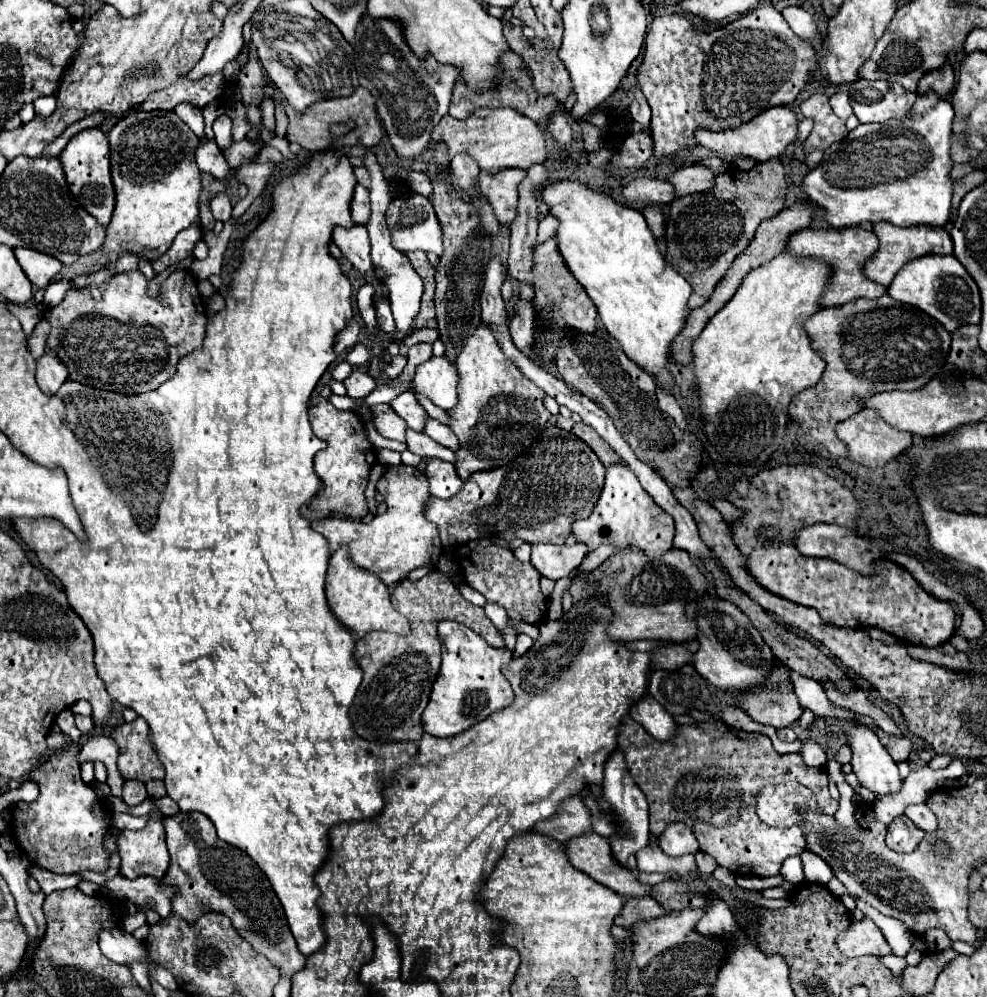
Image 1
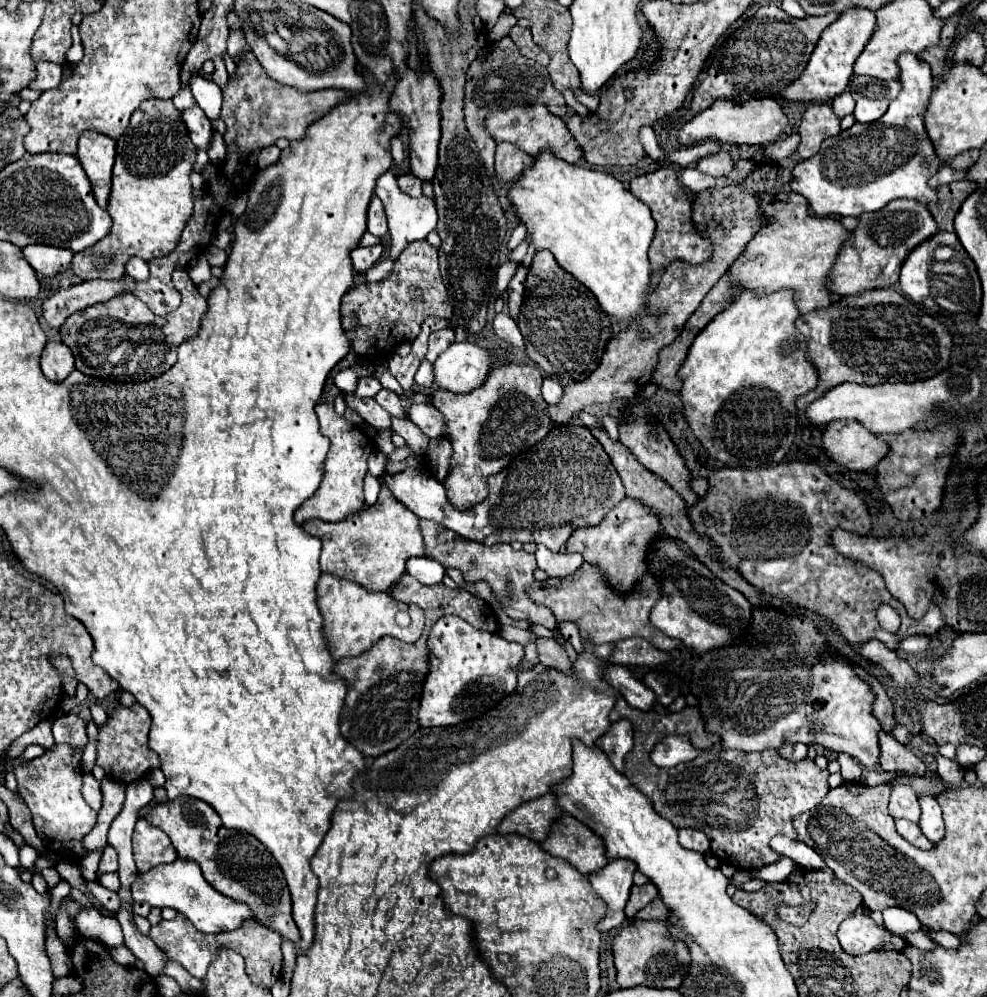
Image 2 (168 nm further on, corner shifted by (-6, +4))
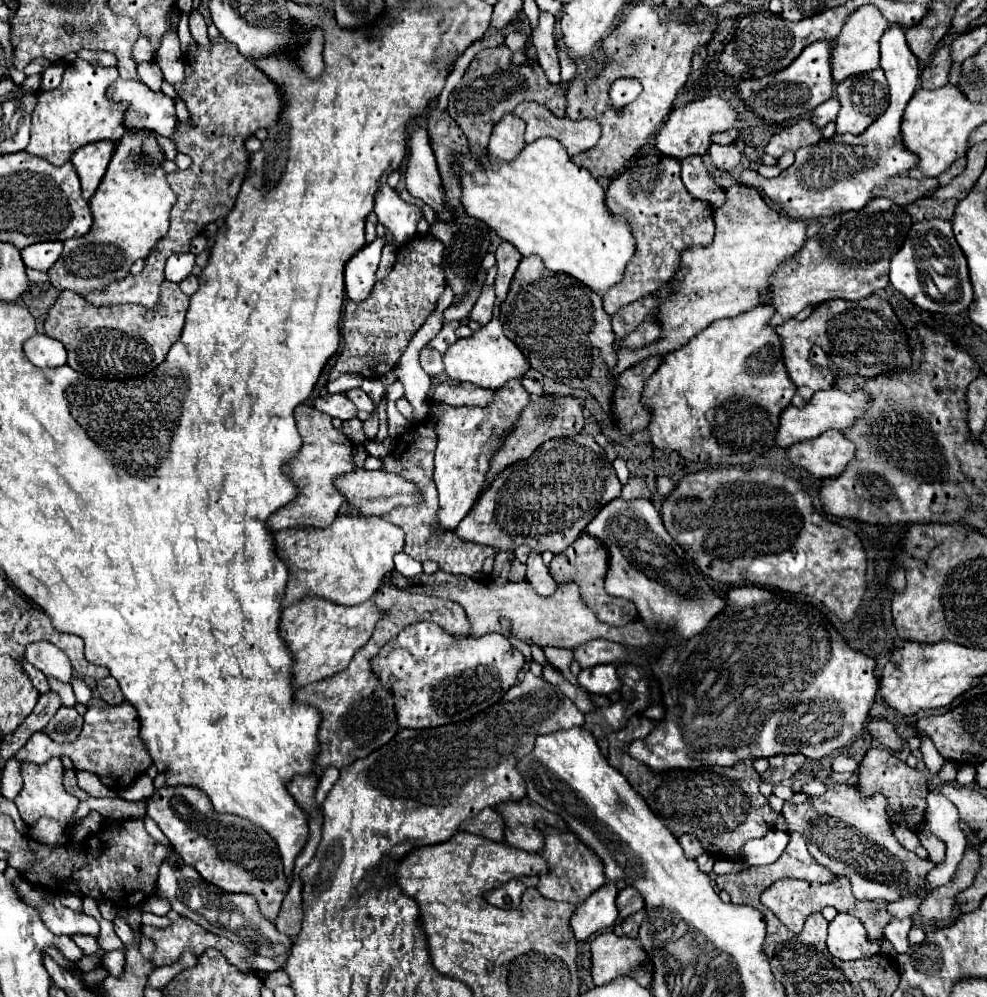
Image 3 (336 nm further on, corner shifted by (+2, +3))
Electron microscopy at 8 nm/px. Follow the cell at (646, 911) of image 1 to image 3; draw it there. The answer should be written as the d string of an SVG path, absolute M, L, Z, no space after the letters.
M625 886L619 896L617 896L617 910L619 910L619 918L629 918L631 914L643 910L645 902L643 896L633 888L633 886Z

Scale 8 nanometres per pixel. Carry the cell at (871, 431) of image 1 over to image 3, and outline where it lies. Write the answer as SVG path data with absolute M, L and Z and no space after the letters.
M827 430L817 438L797 442L787 450L791 464L805 468L815 478L839 476L855 458L855 444L851 444L839 430Z

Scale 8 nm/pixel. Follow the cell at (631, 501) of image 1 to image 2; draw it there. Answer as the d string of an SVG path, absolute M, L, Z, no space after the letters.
M625 497L613 511L607 513L607 517L599 525L577 529L567 541L567 553L579 553L587 563L603 571L613 591L627 595L633 585L645 575L645 555L653 545L655 535L661 531L663 527L651 511L639 505L639 501Z

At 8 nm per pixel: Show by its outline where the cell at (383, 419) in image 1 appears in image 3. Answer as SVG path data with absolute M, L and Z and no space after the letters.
M325 394L315 400L315 408L319 408L321 412L327 412L329 416L339 418L339 420L357 418L357 412L359 412L345 394Z

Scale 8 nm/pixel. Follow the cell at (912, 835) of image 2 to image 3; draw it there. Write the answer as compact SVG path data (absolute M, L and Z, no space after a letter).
M899 826L899 828L895 828L895 838L899 840L899 844L901 846L905 846L907 850L911 850L911 852L915 852L917 856L921 856L921 858L925 858L927 856L927 850L921 846L921 842L919 842L919 838L917 838L917 834L913 832L913 830L907 830L907 828L903 828L903 826Z

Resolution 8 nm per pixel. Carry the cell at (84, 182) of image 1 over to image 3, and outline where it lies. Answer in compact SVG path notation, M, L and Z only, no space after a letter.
M93 142L87 146L81 146L79 150L73 152L71 162L81 178L81 188L83 188L83 198L89 202L107 170L107 164L111 160L115 144L113 142Z

